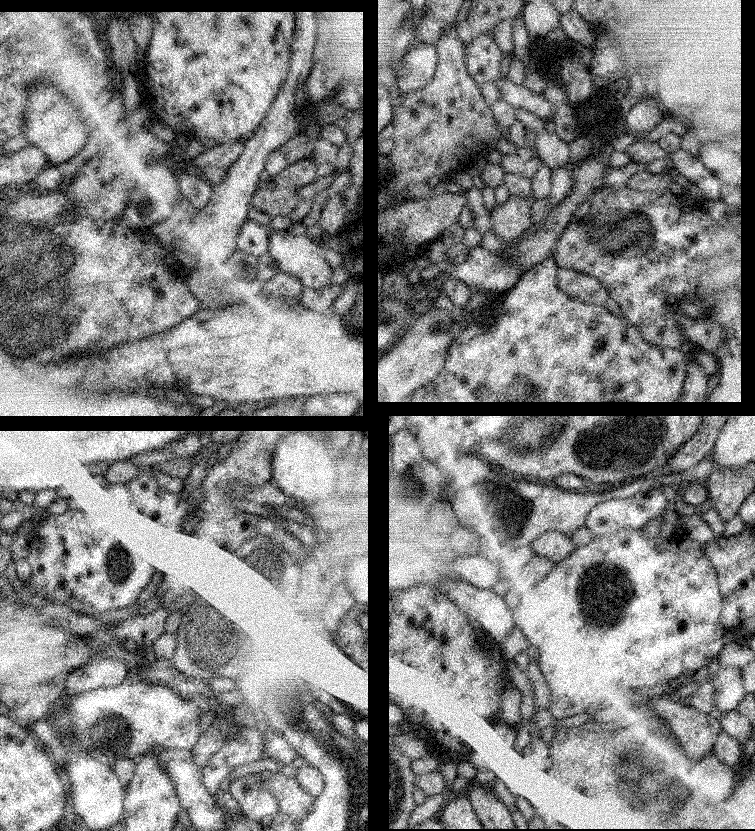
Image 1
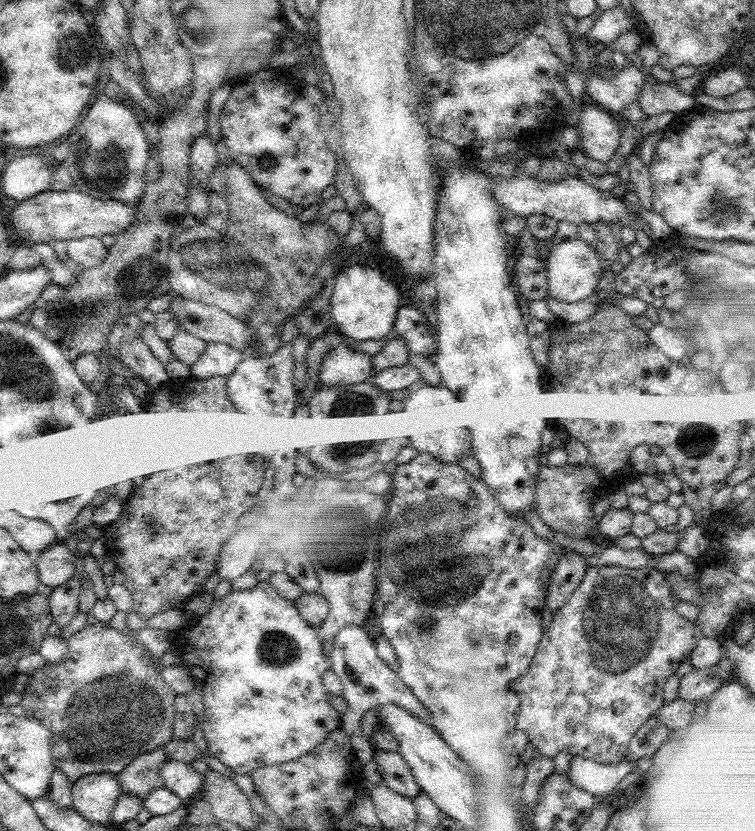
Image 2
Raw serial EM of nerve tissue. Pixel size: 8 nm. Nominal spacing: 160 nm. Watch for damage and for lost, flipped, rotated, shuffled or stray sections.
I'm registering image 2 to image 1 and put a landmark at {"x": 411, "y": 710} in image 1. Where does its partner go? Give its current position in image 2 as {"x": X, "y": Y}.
{"x": 160, "y": 496}

